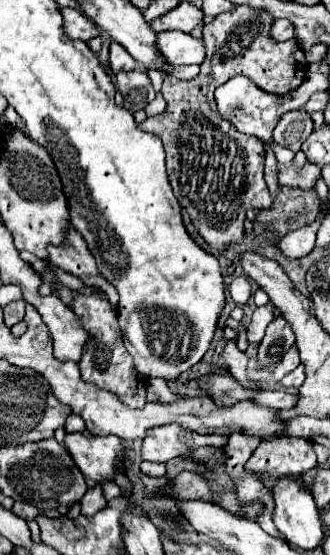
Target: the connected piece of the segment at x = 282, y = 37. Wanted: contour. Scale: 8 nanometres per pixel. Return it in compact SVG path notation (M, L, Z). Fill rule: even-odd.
M277 19L273 25L271 25L271 37L275 41L287 41L293 37L293 25L285 19Z

